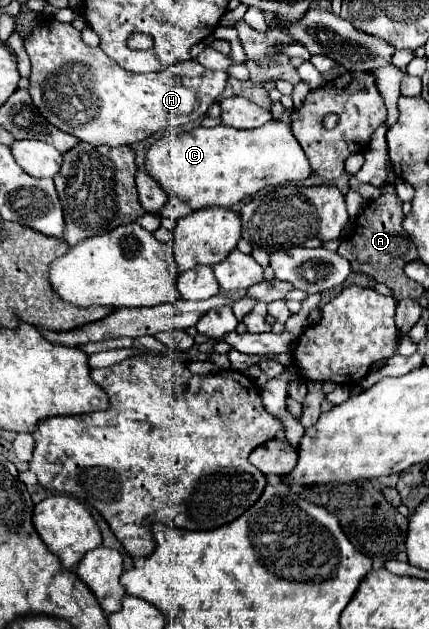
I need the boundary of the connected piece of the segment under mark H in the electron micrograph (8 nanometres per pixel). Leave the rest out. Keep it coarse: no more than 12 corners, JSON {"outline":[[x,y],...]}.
{"outline":[[70,23],[24,41],[60,131],[134,145],[204,117],[228,83],[196,59],[128,73]]}

